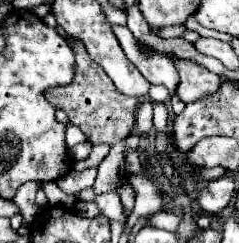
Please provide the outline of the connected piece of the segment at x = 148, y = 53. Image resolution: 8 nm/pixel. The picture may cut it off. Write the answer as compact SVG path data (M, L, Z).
M113 25L113 33L117 41L121 43L127 59L143 73L143 77L149 83L159 83L169 89L171 95L175 95L175 83L179 81L179 75L173 67L173 61L153 47L139 41L127 25Z

